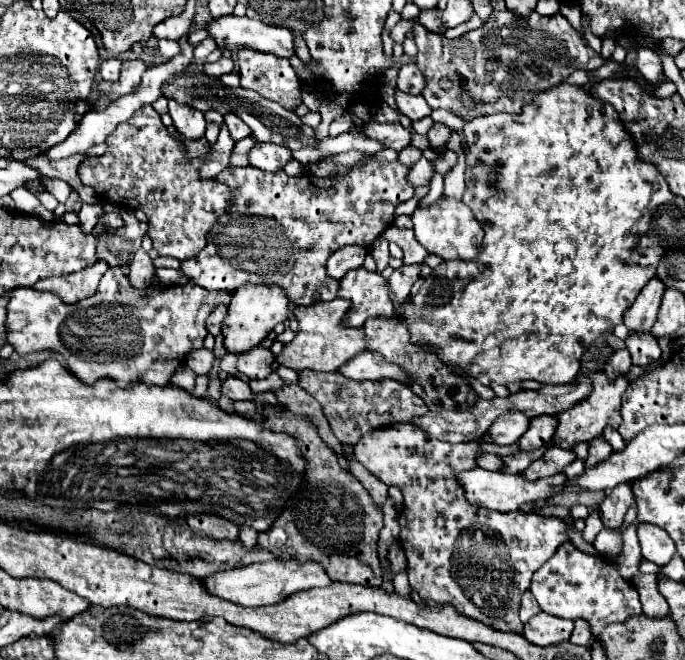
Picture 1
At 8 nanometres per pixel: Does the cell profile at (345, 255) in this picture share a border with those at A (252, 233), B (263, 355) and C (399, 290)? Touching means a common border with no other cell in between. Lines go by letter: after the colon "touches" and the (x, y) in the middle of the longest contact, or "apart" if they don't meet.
A: touches (338, 249)
B: apart
C: apart

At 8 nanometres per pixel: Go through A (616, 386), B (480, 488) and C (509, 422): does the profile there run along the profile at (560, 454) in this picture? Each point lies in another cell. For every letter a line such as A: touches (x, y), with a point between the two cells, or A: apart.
A: touches (563, 447)
B: touches (540, 477)
C: apart

